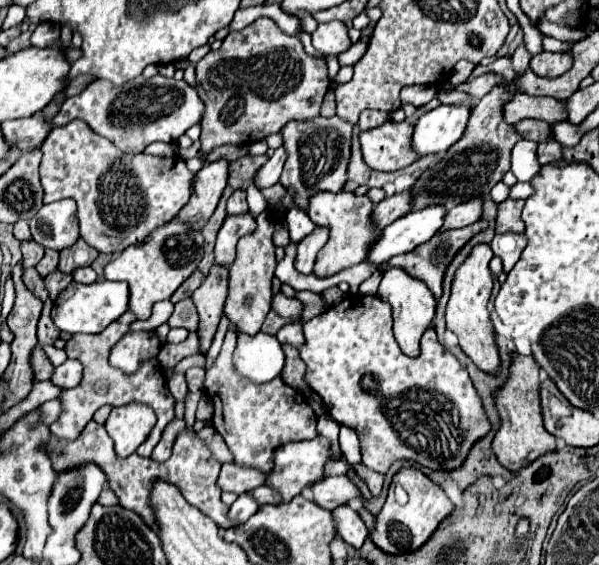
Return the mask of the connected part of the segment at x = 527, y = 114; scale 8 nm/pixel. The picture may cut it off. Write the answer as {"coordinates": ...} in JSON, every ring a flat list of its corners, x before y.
{"coordinates":[[515,93,505,107,505,121,515,125,523,119,541,119,553,125,555,121,567,119,567,109,551,97,529,97,525,93]]}

